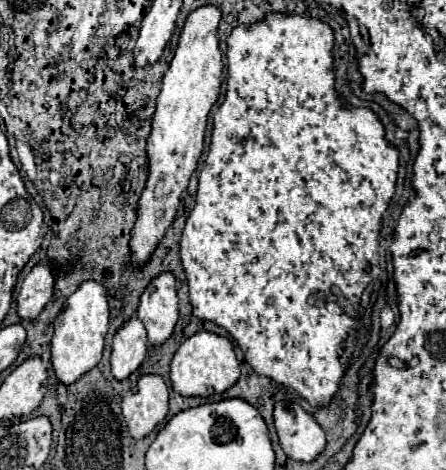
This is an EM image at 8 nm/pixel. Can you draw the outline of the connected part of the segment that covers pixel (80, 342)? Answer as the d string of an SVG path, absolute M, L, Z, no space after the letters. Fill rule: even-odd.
M86 281L82 283L66 301L62 313L54 321L54 339L52 339L52 367L56 371L56 377L70 385L78 381L86 371L96 367L102 359L104 349L104 337L108 333L108 321L110 321L110 307L106 289L98 281Z

